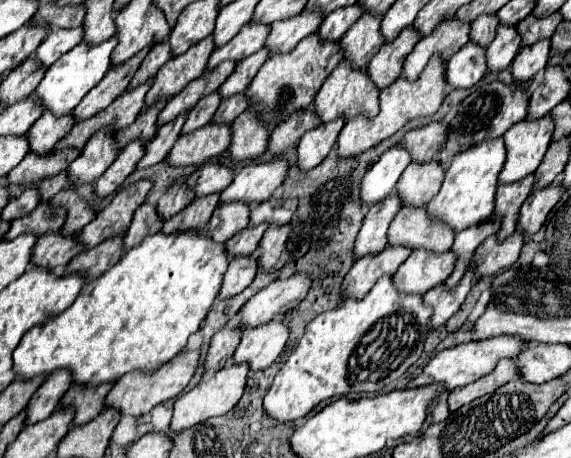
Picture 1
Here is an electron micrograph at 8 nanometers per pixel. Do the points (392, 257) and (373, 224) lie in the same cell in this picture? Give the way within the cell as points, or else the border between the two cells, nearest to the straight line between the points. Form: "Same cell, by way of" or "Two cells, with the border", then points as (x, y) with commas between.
Two cells, with the border (355, 261), (358, 261), (360, 258), (365, 258), (369, 255), (379, 254), (379, 251), (384, 250), (384, 248), (386, 248), (387, 245)

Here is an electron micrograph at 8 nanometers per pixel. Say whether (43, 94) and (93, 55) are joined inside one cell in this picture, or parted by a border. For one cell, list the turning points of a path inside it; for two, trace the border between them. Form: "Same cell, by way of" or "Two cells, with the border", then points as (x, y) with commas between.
Same cell, by way of (87, 72)

